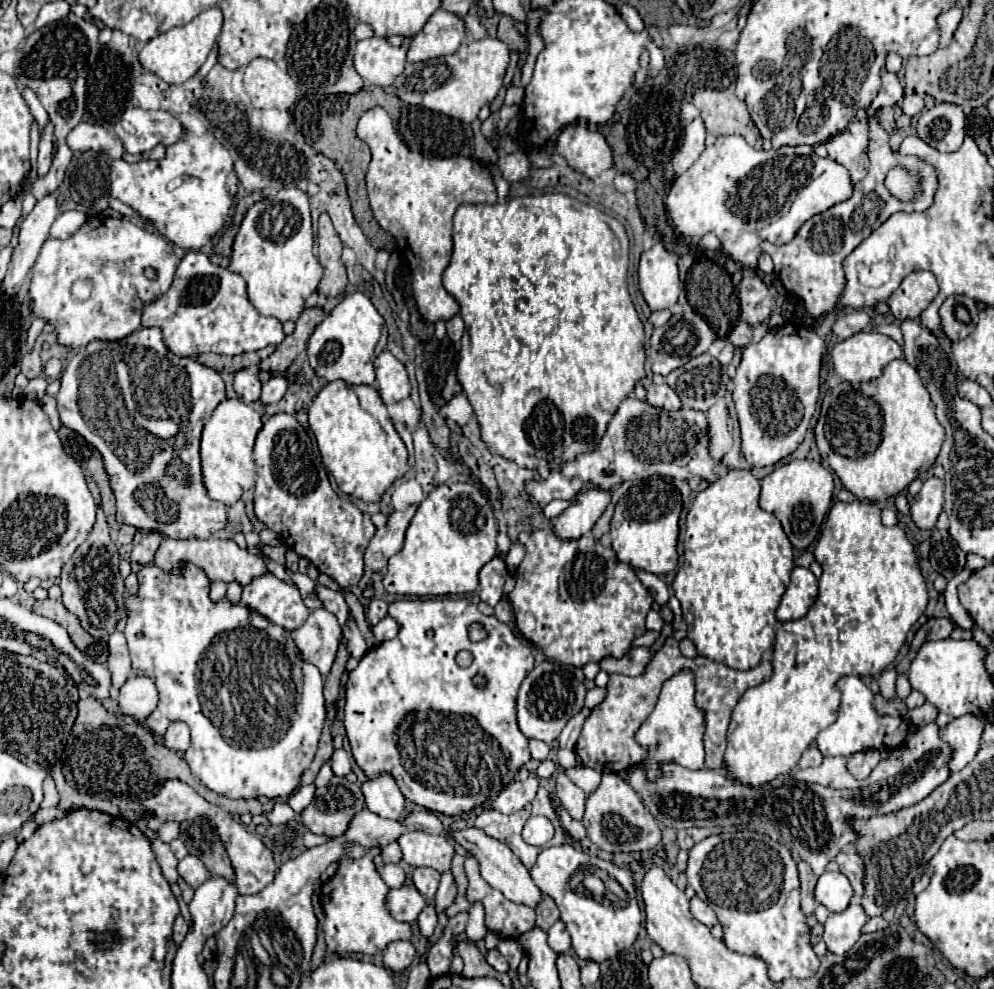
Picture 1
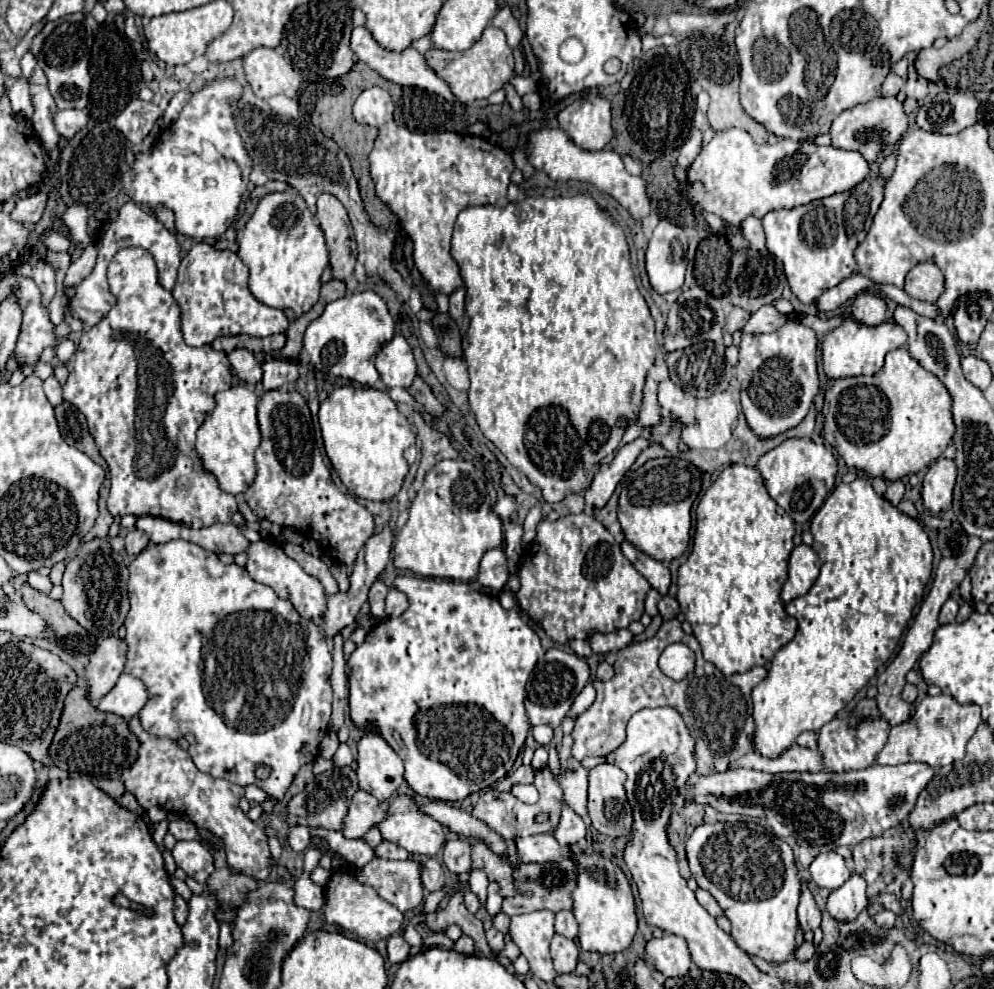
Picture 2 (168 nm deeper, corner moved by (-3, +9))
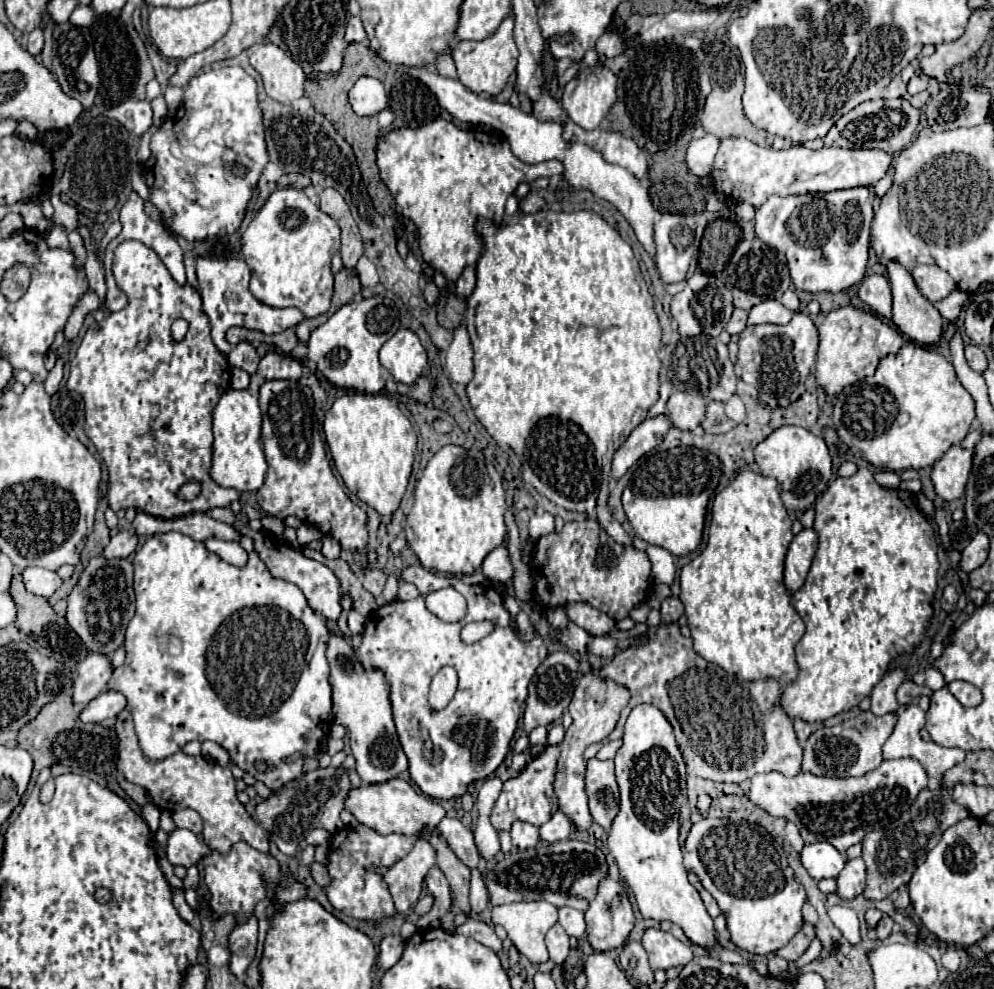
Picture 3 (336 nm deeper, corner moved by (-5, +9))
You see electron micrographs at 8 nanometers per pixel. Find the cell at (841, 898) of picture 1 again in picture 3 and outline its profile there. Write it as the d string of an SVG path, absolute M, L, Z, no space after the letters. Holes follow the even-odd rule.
M811 842L801 850L801 864L811 878L837 878L845 866L845 858L829 842Z

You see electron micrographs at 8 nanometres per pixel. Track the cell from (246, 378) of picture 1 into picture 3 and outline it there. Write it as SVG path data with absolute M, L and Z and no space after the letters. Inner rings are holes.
M239 342L231 352L229 352L229 364L233 368L241 368L247 370L249 374L253 374L257 370L259 364L259 354L255 352L255 348L249 342Z

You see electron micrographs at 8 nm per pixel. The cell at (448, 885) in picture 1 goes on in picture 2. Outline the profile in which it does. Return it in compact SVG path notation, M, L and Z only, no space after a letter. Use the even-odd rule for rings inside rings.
M465 838L449 840L443 846L443 864L453 874L469 872L469 868L471 868L471 844L469 844L469 840L465 840Z

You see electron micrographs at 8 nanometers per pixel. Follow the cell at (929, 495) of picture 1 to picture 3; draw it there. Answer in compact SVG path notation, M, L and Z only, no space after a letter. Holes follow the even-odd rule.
M955 444L947 450L947 454L939 462L933 464L931 480L941 500L951 502L965 494L967 478L971 474L971 458L973 450Z

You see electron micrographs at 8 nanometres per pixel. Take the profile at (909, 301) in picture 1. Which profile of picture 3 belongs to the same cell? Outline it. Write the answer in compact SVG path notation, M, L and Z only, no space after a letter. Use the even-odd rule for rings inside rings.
M925 264L925 266L915 266L911 270L915 284L919 286L921 294L929 300L929 302L939 302L945 296L949 296L951 290L955 290L955 280L941 270L937 264Z

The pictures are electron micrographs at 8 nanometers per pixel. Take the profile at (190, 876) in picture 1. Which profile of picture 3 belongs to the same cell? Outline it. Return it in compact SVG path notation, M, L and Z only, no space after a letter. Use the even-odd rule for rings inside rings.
M175 828L167 838L165 856L173 866L189 868L197 864L207 852L209 852L209 846L187 828Z

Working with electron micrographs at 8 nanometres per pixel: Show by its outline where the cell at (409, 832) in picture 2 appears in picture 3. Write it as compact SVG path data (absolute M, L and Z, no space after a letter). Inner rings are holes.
M391 778L387 782L381 782L379 786L361 784L359 788L351 788L347 794L345 810L349 810L361 824L377 830L379 834L399 832L409 836L419 836L425 828L437 828L437 824L445 816L445 808L441 804L415 792L415 788L401 778Z

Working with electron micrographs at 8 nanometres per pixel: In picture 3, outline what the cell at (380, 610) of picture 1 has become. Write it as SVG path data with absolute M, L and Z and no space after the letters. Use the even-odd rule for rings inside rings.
M369 568L361 582L363 582L365 590L369 590L373 596L379 596L385 588L385 572L379 568Z

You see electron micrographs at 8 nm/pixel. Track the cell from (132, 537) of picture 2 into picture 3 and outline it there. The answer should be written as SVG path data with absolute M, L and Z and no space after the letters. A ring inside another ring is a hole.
M119 532L111 538L111 542L105 546L103 556L107 560L111 558L129 558L137 548L137 534L135 532Z

